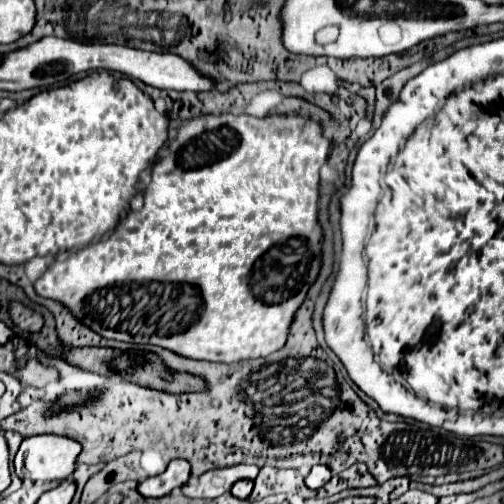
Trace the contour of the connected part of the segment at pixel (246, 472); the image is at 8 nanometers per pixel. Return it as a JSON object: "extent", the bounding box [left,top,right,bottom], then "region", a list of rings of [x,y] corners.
{"extent":[182,466,258,498],"region":[[[230,466],[230,468],[218,468],[210,470],[204,476],[198,478],[196,484],[186,484],[182,486],[182,492],[190,498],[218,498],[224,492],[228,492],[234,482],[238,480],[254,480],[258,472],[258,466]]]}

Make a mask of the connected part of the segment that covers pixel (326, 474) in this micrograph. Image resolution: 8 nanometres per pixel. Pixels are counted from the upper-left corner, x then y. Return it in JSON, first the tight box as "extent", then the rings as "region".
{"extent":[304,466,330,490],"region":[[[314,466],[308,476],[304,478],[304,484],[310,488],[310,490],[318,490],[322,488],[326,482],[330,480],[330,470],[326,466]]]}

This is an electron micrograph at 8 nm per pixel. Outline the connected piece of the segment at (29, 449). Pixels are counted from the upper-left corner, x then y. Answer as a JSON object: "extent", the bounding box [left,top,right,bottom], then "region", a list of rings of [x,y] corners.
{"extent":[14,434,80,480],"region":[[[36,434],[22,440],[14,470],[24,480],[66,480],[74,472],[74,462],[80,454],[80,444],[72,438],[56,434]]]}

